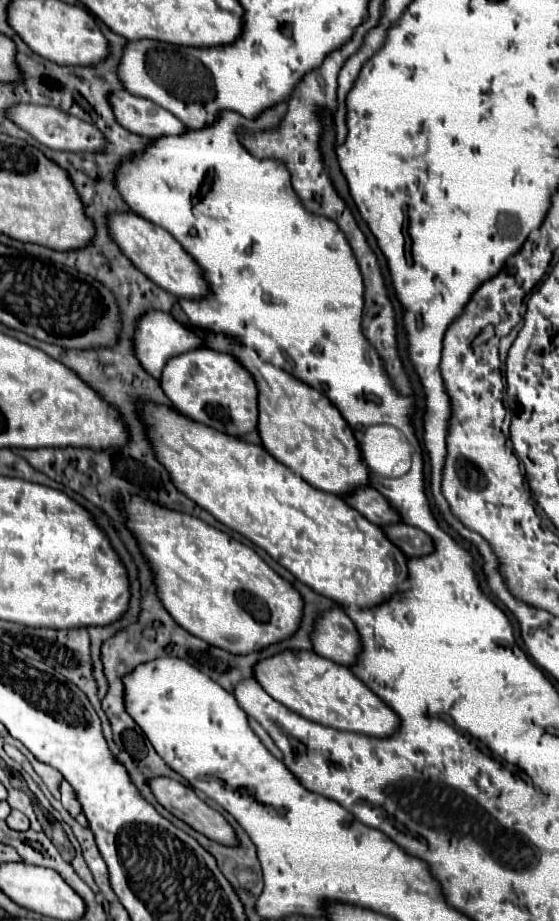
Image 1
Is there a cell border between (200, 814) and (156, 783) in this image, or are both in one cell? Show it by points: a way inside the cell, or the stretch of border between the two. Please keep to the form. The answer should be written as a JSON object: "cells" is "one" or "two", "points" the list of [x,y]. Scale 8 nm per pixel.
{"cells":"one","points":[[192,812]]}

